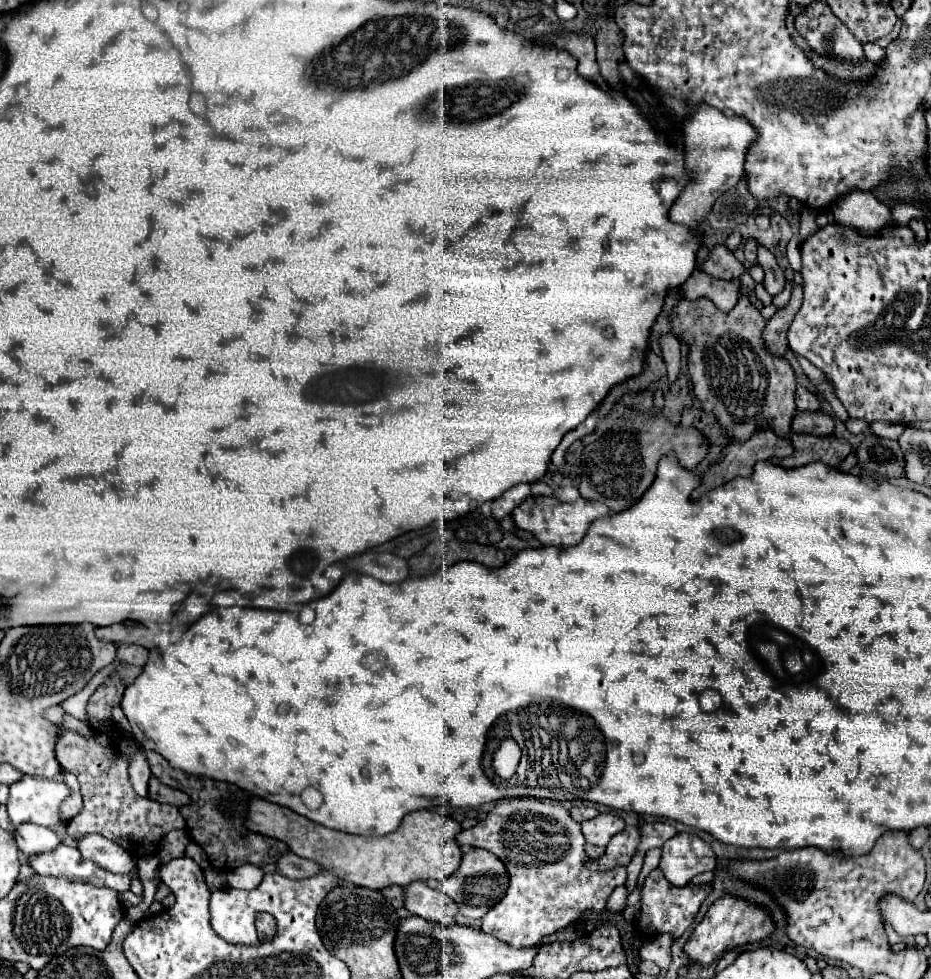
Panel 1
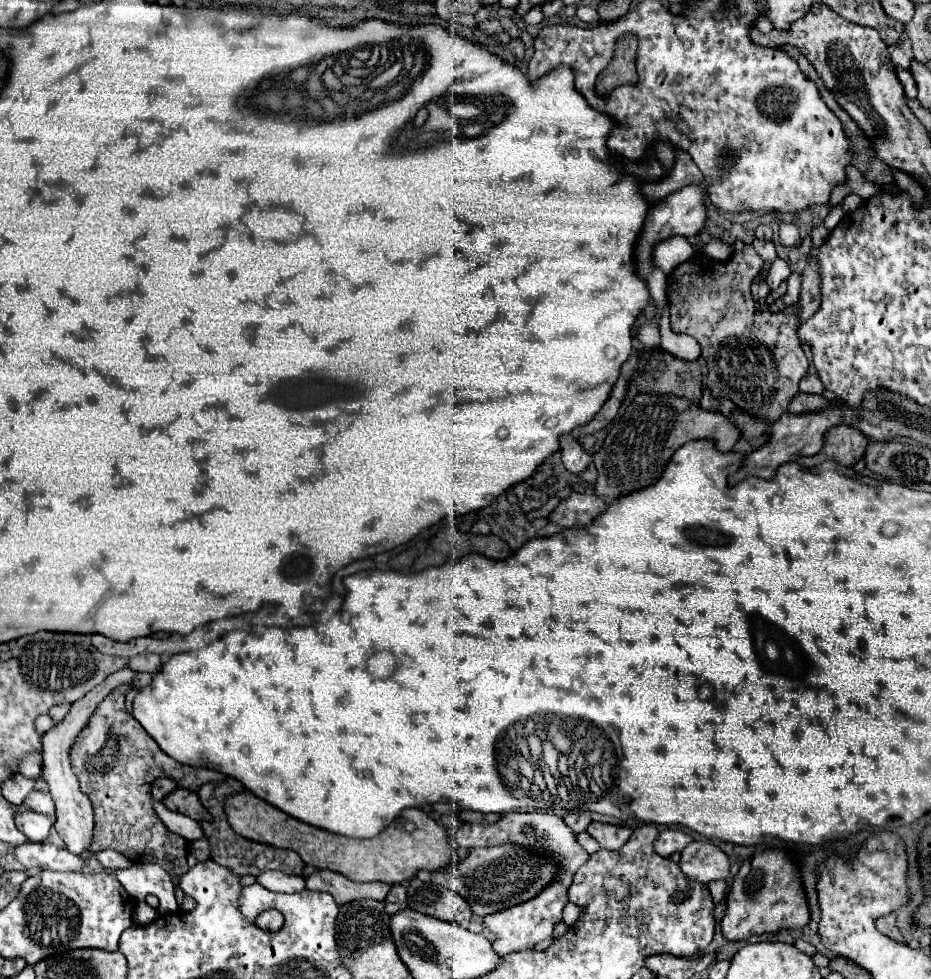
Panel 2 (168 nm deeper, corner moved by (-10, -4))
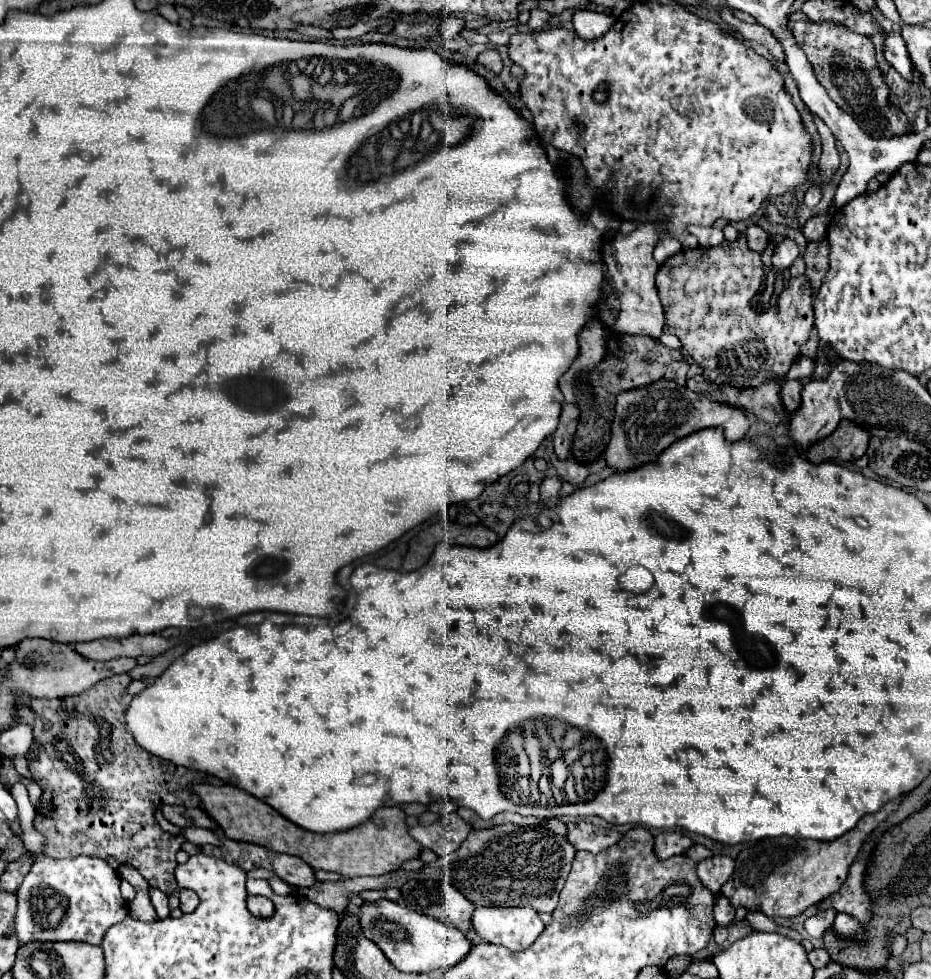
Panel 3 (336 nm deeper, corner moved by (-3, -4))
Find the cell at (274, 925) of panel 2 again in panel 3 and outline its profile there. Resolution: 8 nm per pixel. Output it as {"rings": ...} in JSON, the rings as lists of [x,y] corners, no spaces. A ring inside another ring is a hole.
{"rings":[[[249,896],[247,908],[255,918],[271,918],[275,912],[273,902],[269,898],[263,898],[263,896]]]}

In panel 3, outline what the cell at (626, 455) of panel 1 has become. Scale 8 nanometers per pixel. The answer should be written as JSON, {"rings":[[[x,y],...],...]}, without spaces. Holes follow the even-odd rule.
{"rings":[[[659,380],[655,384],[627,390],[617,396],[615,418],[611,424],[611,440],[603,452],[603,458],[607,466],[615,472],[629,472],[649,462],[655,462],[657,454],[661,454],[673,442],[697,430],[717,426],[723,428],[727,442],[737,442],[745,436],[749,420],[737,408],[711,402],[709,398],[695,394],[687,386],[679,386],[673,380]]]}

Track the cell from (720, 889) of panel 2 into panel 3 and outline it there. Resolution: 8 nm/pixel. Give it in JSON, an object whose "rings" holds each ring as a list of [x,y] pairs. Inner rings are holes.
{"rings":[[[715,894],[715,920],[719,926],[727,926],[731,924],[735,918],[735,908],[729,904],[727,898],[723,898],[723,894]]]}

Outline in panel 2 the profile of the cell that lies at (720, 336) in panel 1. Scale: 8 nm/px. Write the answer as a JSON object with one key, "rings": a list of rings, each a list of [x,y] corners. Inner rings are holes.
{"rings":[[[744,246],[734,252],[728,260],[714,260],[706,254],[696,254],[694,258],[676,266],[668,276],[668,300],[670,300],[670,328],[678,334],[690,334],[698,340],[702,348],[702,358],[708,366],[708,388],[714,396],[728,396],[744,412],[764,418],[766,422],[776,422],[786,410],[790,400],[798,394],[798,382],[808,370],[808,358],[798,340],[798,312],[800,306],[790,306],[780,312],[758,312],[750,294],[754,278],[764,266],[762,258],[752,246]]]}

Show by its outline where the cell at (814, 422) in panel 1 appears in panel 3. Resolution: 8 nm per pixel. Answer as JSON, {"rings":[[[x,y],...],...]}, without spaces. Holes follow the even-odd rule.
{"rings":[[[785,380],[783,382],[781,400],[789,412],[795,412],[801,406],[801,390],[803,390],[803,382],[799,382],[799,380]]]}

